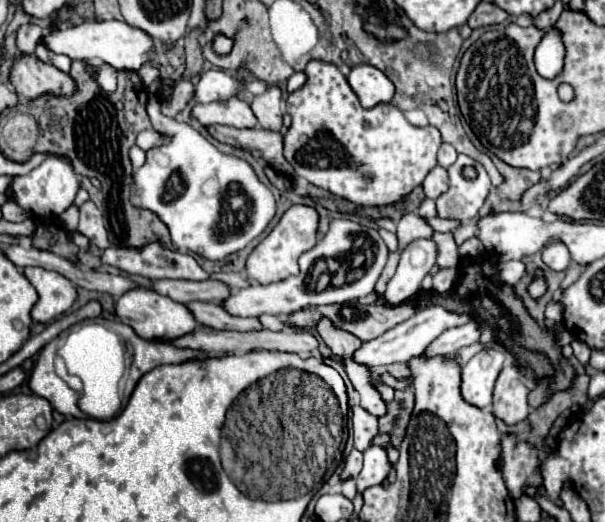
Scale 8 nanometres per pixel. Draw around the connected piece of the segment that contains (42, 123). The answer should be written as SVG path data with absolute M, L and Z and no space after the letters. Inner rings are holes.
M73 62L69 76L75 82L75 92L71 96L63 94L43 94L35 100L29 100L19 110L33 114L39 124L39 142L31 152L41 152L49 156L65 156L69 158L73 170L81 176L95 176L101 182L101 190L105 196L105 216L107 216L107 232L111 246L127 246L141 250L151 242L159 242L161 246L173 248L169 242L169 232L163 222L149 210L135 208L129 202L129 188L133 184L131 162L129 162L129 148L135 144L135 138L141 130L151 128L149 116L145 112L147 92L141 86L141 80L131 74L131 92L125 92L123 98L97 98L95 100L95 86L91 84L89 76L85 74L83 62ZM105 102L105 106L103 106ZM117 108L121 108L117 112Z

